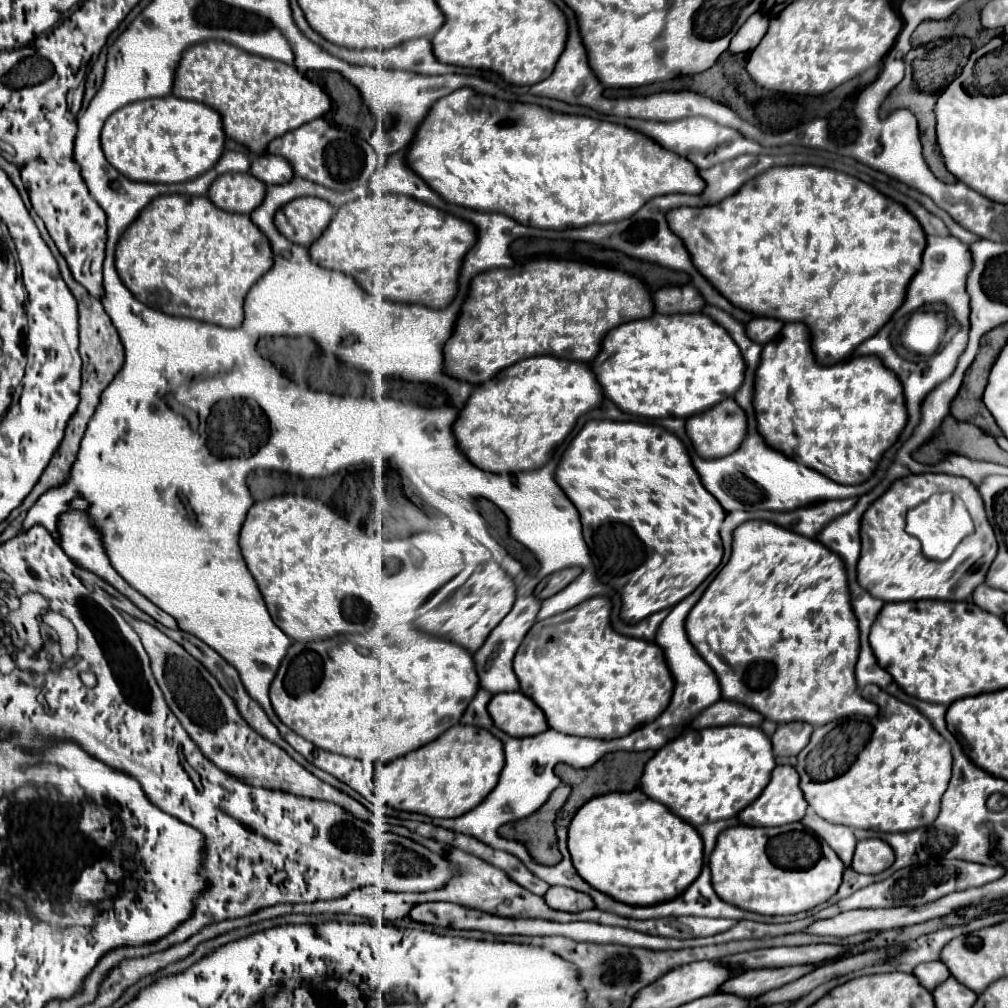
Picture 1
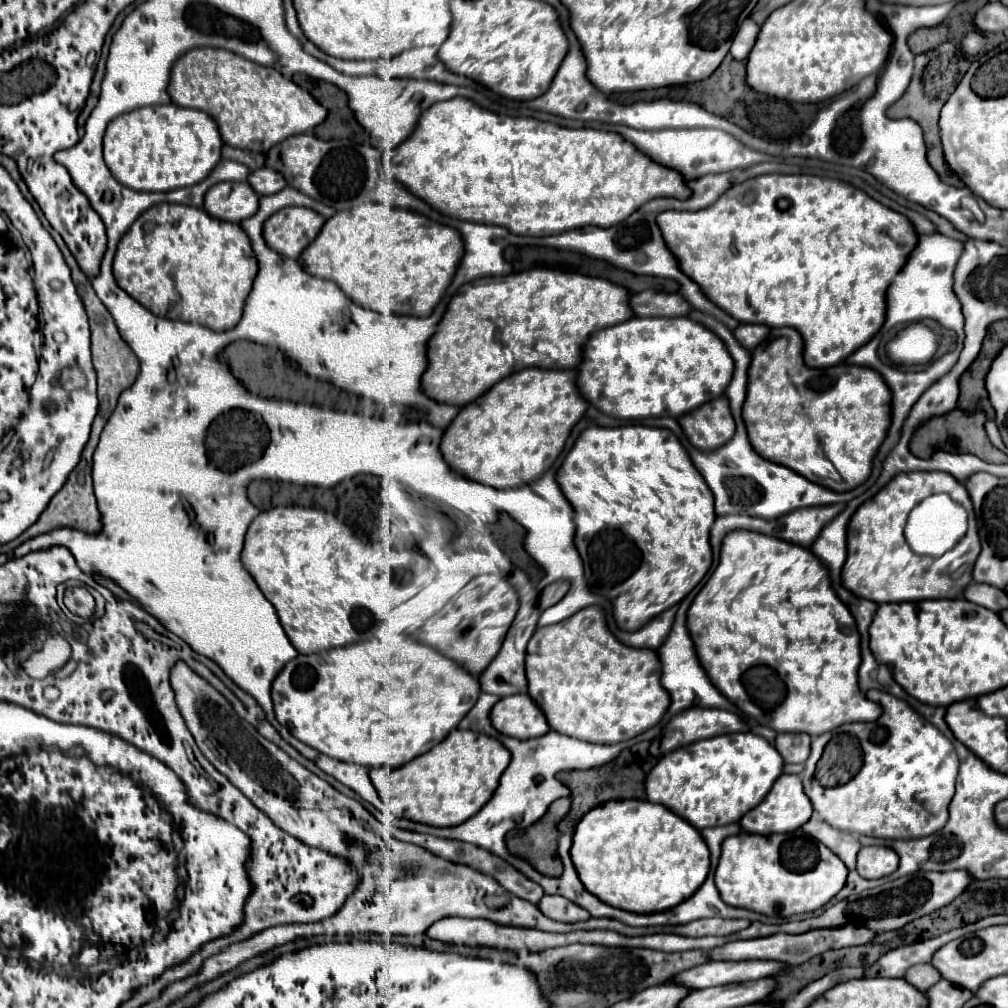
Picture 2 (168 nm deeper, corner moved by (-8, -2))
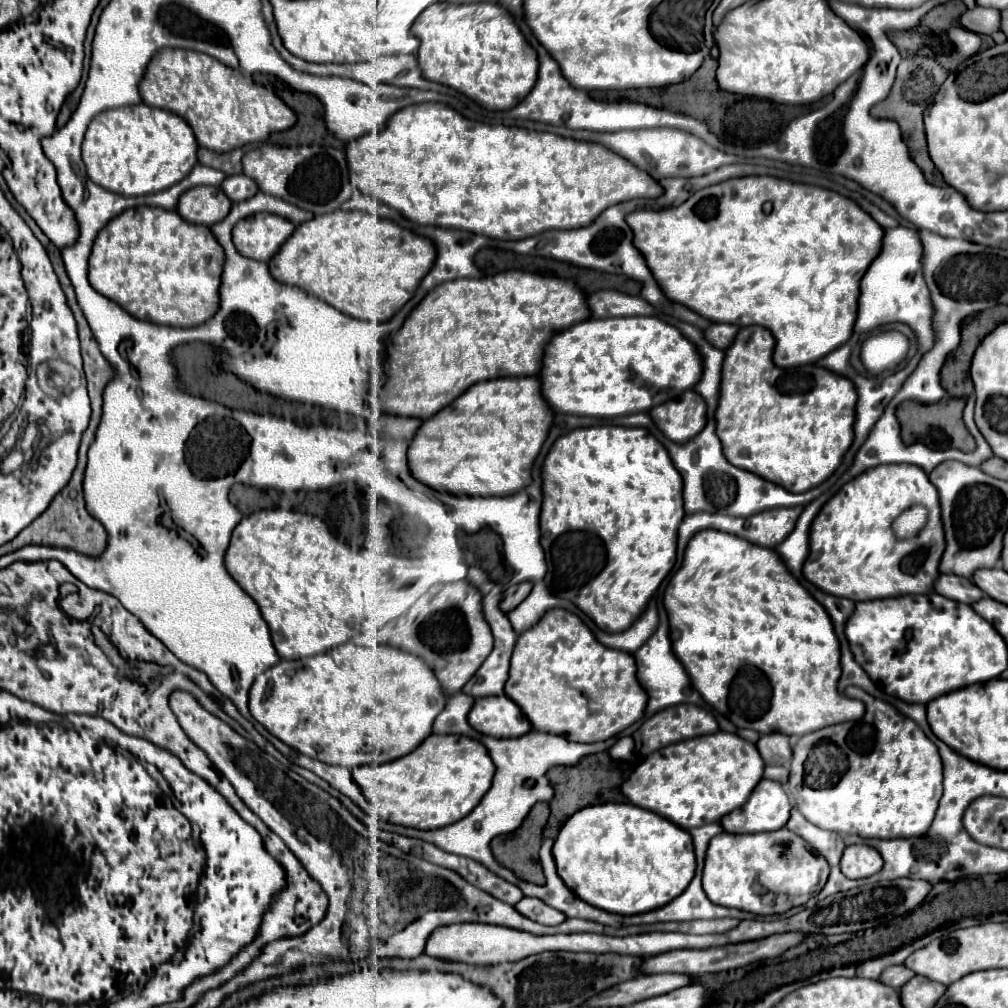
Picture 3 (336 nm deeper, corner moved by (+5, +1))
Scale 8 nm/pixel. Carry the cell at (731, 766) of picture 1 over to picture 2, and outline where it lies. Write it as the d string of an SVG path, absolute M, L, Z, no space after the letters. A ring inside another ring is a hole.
M737 732L693 742L663 756L645 780L647 800L665 804L697 830L739 822L767 796L783 772L781 754L763 736Z

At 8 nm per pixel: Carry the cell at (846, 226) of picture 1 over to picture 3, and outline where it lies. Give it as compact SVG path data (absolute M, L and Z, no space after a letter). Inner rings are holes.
M740 177L740 179L730 179L718 185L704 187L696 191L688 201L684 201L678 207L662 209L662 211L652 211L652 209L640 209L634 211L626 217L632 233L634 233L634 247L642 253L646 259L648 269L652 271L656 283L660 285L662 293L676 303L684 303L688 309L694 309L698 315L714 321L714 323L730 323L736 327L746 327L746 325L760 325L772 331L776 339L776 347L772 353L772 361L778 367L796 367L796 365L806 365L822 359L830 351L838 349L844 345L850 335L852 327L856 321L856 303L858 303L858 293L860 293L860 279L866 273L868 265L872 259L880 253L882 245L882 227L866 213L862 211L852 199L824 189L824 187L814 187L814 185L804 185L804 183L792 183L786 179L776 179L776 177Z

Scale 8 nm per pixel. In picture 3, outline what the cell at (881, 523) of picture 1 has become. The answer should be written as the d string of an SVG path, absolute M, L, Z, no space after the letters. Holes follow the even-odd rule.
M880 465L866 469L842 485L842 489L832 499L828 499L820 513L814 517L808 539L808 561L804 561L802 573L824 593L848 597L852 601L870 601L910 593L914 595L932 591L942 553L944 529L940 521L938 491L928 481L928 475L922 469L916 469L916 465ZM912 505L924 505L928 509L928 525L924 525L924 533L920 533L920 537L912 537L912 541L900 541L894 537L892 523L900 513L904 513L904 509Z

